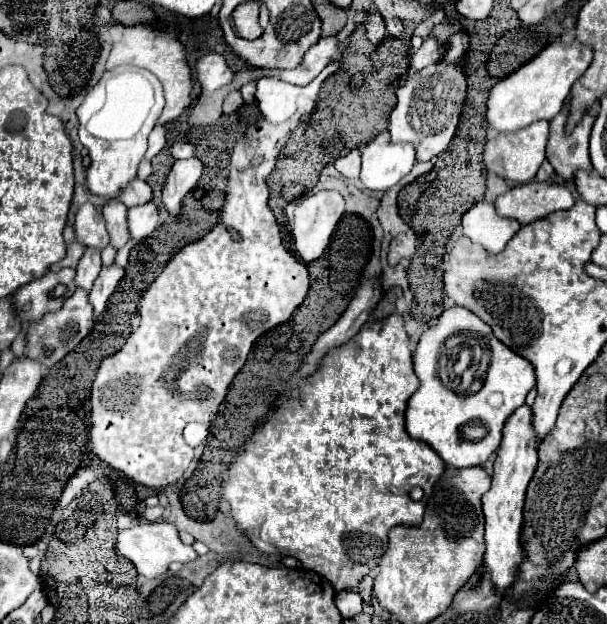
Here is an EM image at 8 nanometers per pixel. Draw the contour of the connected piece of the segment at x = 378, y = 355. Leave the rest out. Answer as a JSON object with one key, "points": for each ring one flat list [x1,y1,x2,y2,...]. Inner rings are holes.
{"points":[[390,314,388,318,382,318,382,320,368,320,360,328,356,338,352,338,352,342,342,344,336,350,328,350,328,358,324,358,324,362,320,362,320,370,316,370,316,374,312,374,312,378,308,378,308,382,304,382,304,386,300,386,300,394,296,394,296,398,292,398,292,402,288,402,288,406,280,406,280,410,276,410,272,418,268,418,258,430,254,430,248,436,244,452,236,458,236,462,228,470,228,482,222,490,222,496,230,502,232,516,236,520,238,528,242,528,248,534,248,538,252,540,252,544,260,552,268,552,268,554,280,552,284,556,294,556,302,562,302,566,306,570,320,574,322,578,326,578,334,586,336,592,340,592,340,590,356,588,358,582,372,568,378,566,382,554,388,548,388,530,392,526,420,524,426,500,414,502,410,498,410,490,422,488,424,498,430,496,432,486,436,484,436,480,444,472,444,462,440,460,440,456,432,448,428,448,428,444,410,438,406,428,404,428,406,402,416,392,418,384,420,382,412,370,412,352,408,348,408,334,404,330,404,320,400,314]]}

